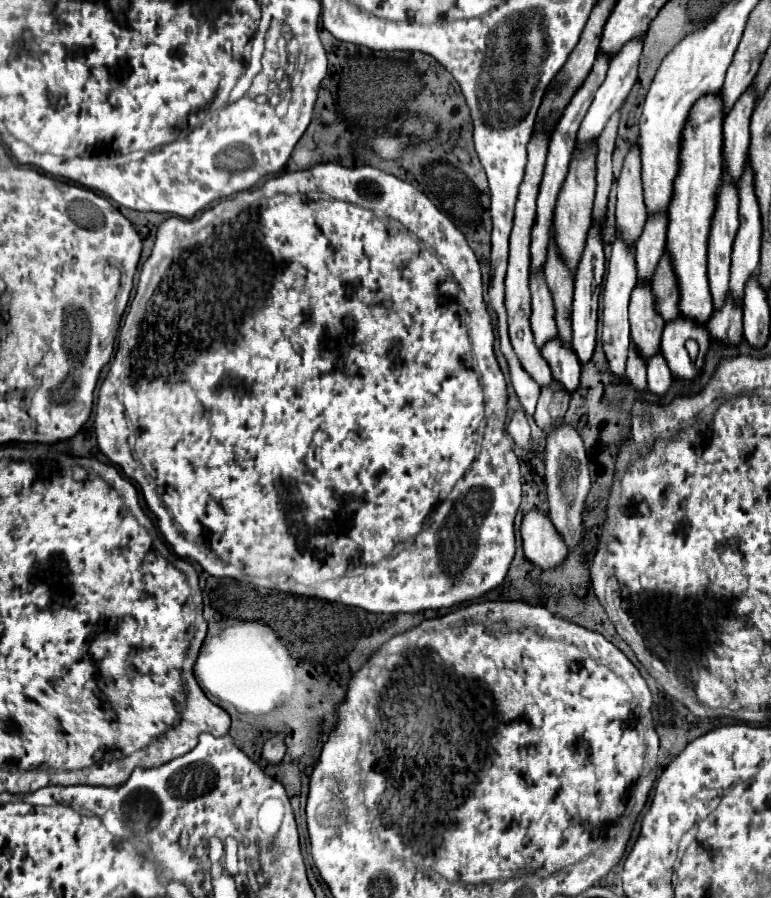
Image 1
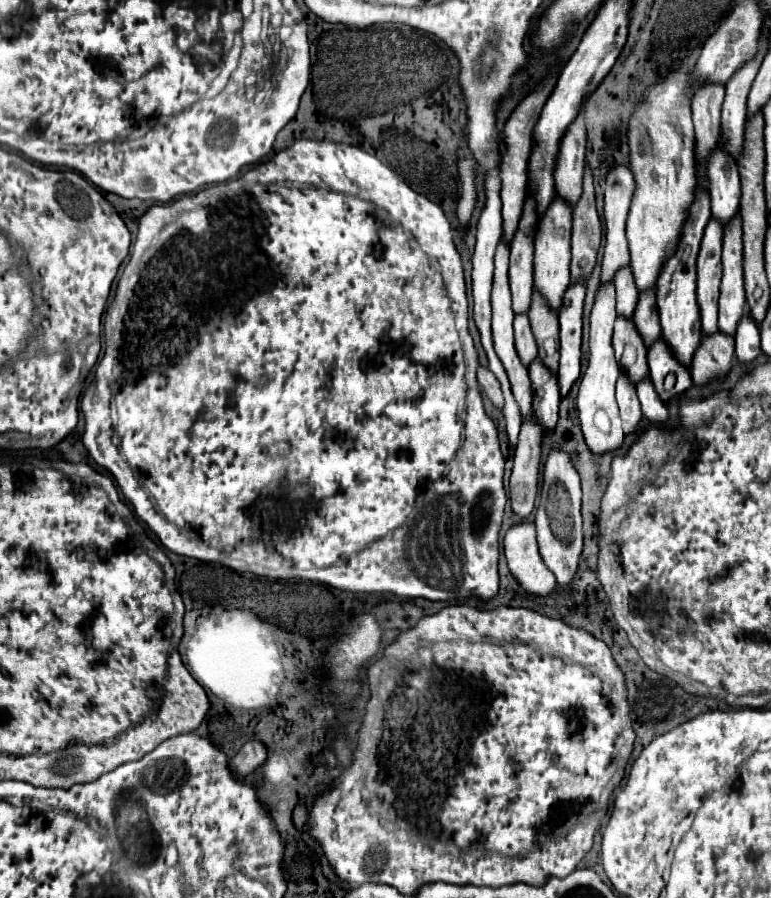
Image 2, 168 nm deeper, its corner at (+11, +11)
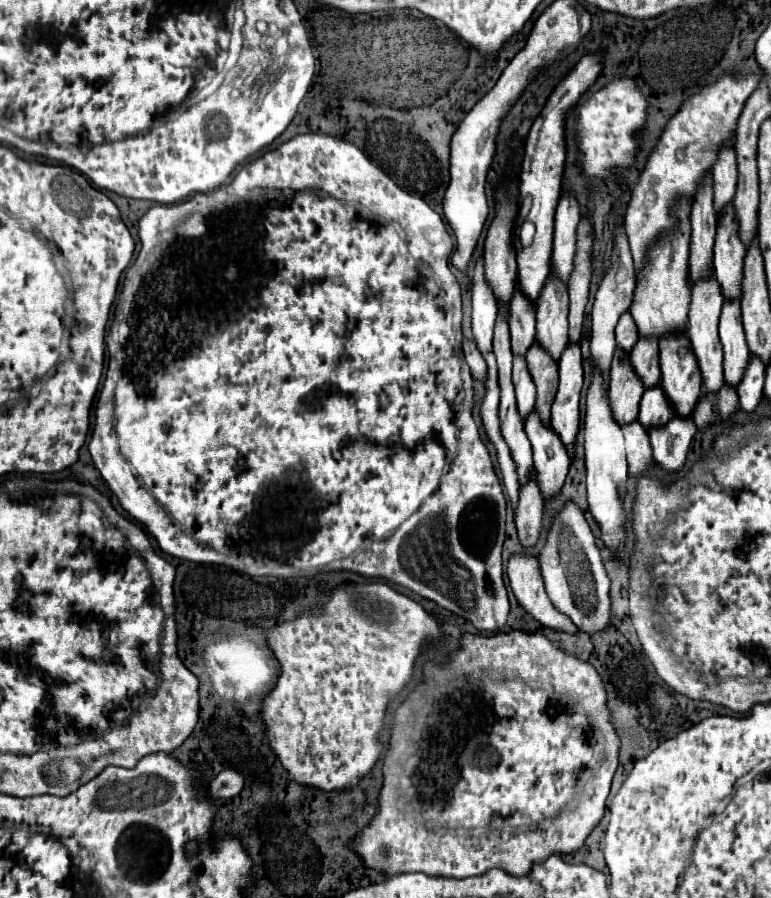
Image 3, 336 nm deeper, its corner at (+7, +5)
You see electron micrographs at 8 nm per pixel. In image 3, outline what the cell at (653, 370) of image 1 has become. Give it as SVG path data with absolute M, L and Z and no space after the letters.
M671 419L665 427L649 427L653 459L667 471L679 471L697 427L693 419Z

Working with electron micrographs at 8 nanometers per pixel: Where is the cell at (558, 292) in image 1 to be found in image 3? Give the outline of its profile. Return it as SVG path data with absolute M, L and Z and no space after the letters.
M533 343L527 351L527 363L529 363L529 371L533 375L533 381L537 385L535 409L541 415L541 419L545 421L545 425L549 425L549 409L555 399L557 383L559 383L557 361L539 343Z

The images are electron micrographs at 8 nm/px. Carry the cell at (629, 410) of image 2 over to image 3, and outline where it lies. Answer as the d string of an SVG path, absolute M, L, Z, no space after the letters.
M635 419L627 425L623 425L625 433L625 447L627 447L627 463L629 463L629 473L639 475L647 467L653 465L651 457L651 443L645 427Z

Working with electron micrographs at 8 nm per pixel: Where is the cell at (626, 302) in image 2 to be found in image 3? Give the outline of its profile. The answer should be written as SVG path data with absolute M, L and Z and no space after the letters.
M625 311L617 323L617 329L615 329L615 335L617 335L617 345L623 347L625 351L631 351L633 343L637 343L639 339L639 333L637 333L637 325L633 323L633 317L629 311Z

